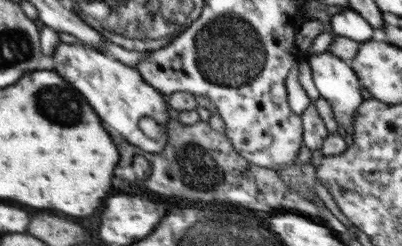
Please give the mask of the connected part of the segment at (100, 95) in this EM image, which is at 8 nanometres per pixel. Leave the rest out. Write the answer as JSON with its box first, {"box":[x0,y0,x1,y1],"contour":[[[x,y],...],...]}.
{"box":[54,43,170,153],"contour":[[[62,43],[56,49],[54,59],[56,72],[60,73],[70,85],[74,85],[86,97],[88,103],[92,105],[92,109],[98,113],[98,117],[104,123],[108,123],[112,129],[116,129],[128,143],[132,143],[148,153],[156,153],[166,148],[167,133],[162,134],[159,140],[154,140],[148,138],[138,126],[138,121],[142,117],[152,117],[164,128],[170,118],[166,97],[155,87],[146,83],[138,70],[124,65],[115,58],[112,59],[110,55],[103,54],[99,50],[94,51],[94,49],[82,47],[82,45]]]}

